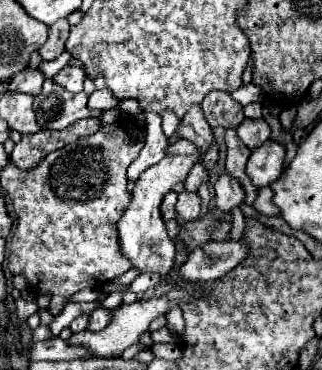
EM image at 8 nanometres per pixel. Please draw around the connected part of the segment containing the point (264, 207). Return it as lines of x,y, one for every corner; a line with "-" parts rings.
261,187
261,189
257,189
257,199
253,201
253,209
255,209
257,213
261,213
261,215
277,215
277,207
273,205
271,197
273,197
271,187

